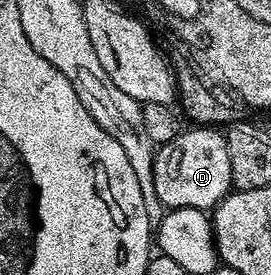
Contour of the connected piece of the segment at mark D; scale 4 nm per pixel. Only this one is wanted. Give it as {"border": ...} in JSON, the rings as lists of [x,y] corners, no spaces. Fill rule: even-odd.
{"border":[[[192,127],[189,133],[188,130],[181,132],[180,136],[167,146],[166,151],[157,152],[154,156],[154,187],[158,199],[169,210],[215,210],[233,188],[230,151],[226,151],[225,134],[216,127]]]}

